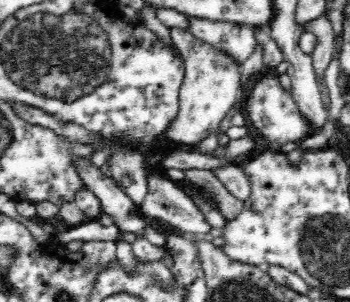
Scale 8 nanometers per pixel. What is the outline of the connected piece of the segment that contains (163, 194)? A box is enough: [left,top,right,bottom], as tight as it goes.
[137,173,216,237]

